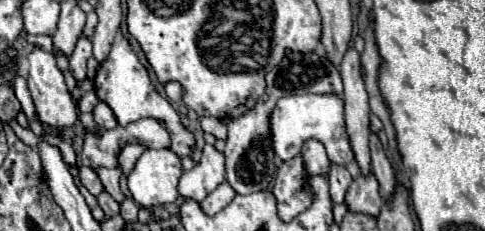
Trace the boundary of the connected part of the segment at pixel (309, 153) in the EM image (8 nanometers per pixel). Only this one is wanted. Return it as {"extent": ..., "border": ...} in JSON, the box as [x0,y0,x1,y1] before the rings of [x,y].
{"extent":[301,140,329,176],"border":[[[307,140],[303,150],[301,150],[305,168],[309,172],[309,176],[317,176],[317,174],[327,174],[329,172],[329,158],[325,152],[325,146],[319,140]]]}

